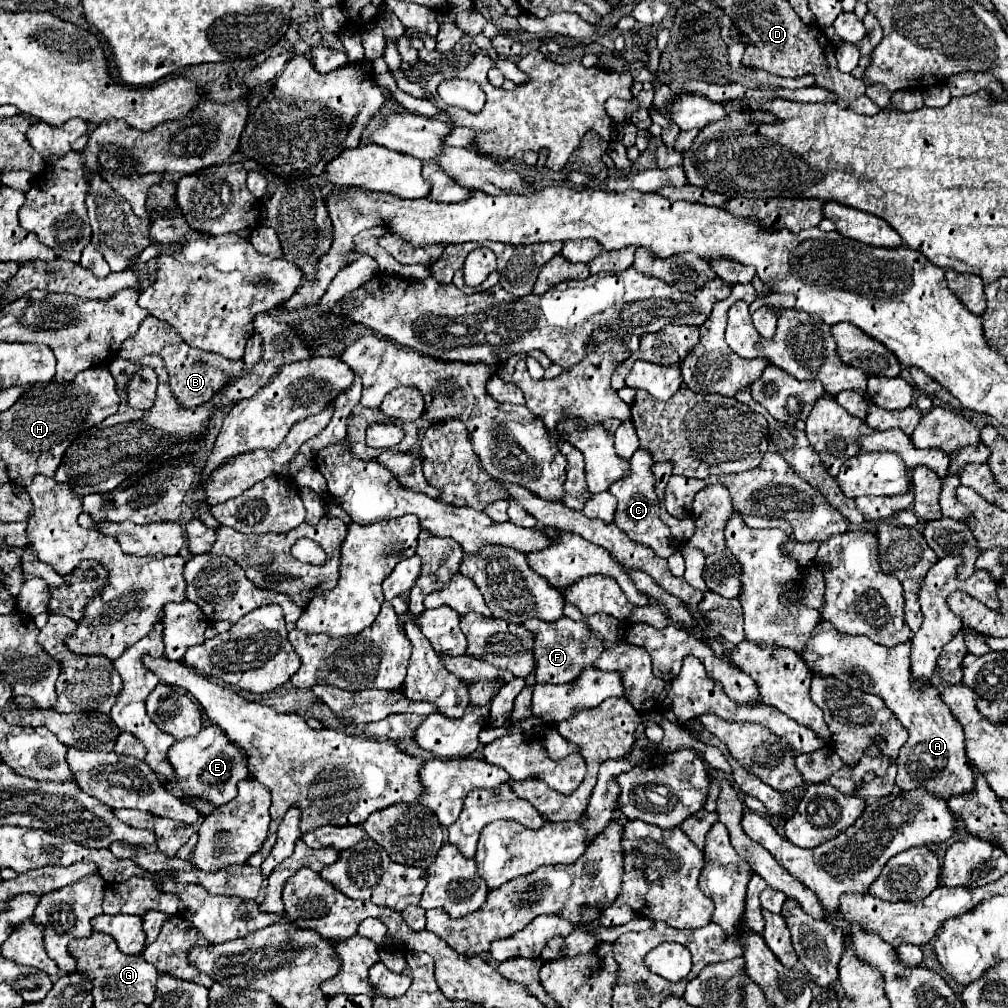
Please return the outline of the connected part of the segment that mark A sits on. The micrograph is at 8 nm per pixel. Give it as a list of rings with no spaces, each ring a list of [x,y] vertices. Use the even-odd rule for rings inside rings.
[[[819,623],[811,633],[809,645],[805,645],[801,659],[807,663],[813,675],[831,675],[839,681],[845,681],[853,689],[879,695],[893,715],[903,723],[903,727],[909,731],[909,739],[897,757],[899,773],[895,785],[901,791],[923,787],[929,793],[941,795],[945,799],[967,793],[973,789],[973,771],[965,755],[963,729],[959,721],[953,719],[949,707],[941,701],[941,695],[931,681],[925,681],[923,687],[913,685],[909,651],[909,643],[889,649],[869,641],[863,635],[837,633],[833,625]]]

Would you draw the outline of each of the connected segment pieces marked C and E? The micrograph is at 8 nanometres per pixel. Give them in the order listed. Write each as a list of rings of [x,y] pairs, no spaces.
[[[637,449],[633,457],[629,459],[629,471],[625,477],[615,481],[609,487],[609,493],[617,499],[617,511],[615,511],[615,525],[623,529],[633,541],[643,543],[651,547],[659,557],[667,559],[679,549],[679,543],[673,539],[669,533],[669,527],[659,519],[659,499],[655,495],[655,481],[653,481],[653,471],[651,465],[655,465],[653,457],[645,449]]]
[[[217,725],[203,727],[197,737],[175,741],[175,745],[169,749],[169,763],[173,763],[175,769],[173,783],[169,783],[165,777],[159,777],[169,793],[175,793],[175,797],[181,801],[185,801],[185,797],[203,797],[203,801],[209,801],[213,807],[229,803],[237,795],[237,783],[249,777],[247,757],[243,751],[237,753],[237,745],[229,745],[227,735]]]

